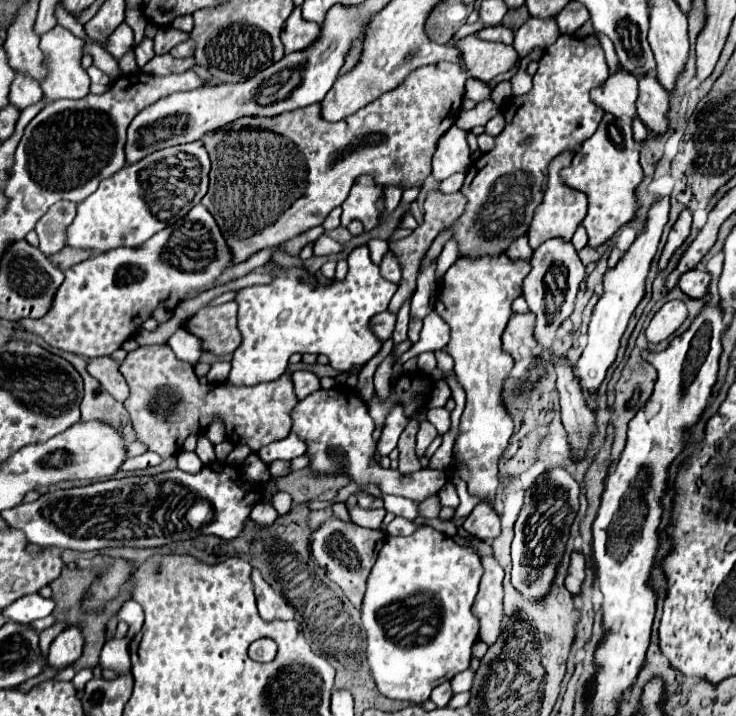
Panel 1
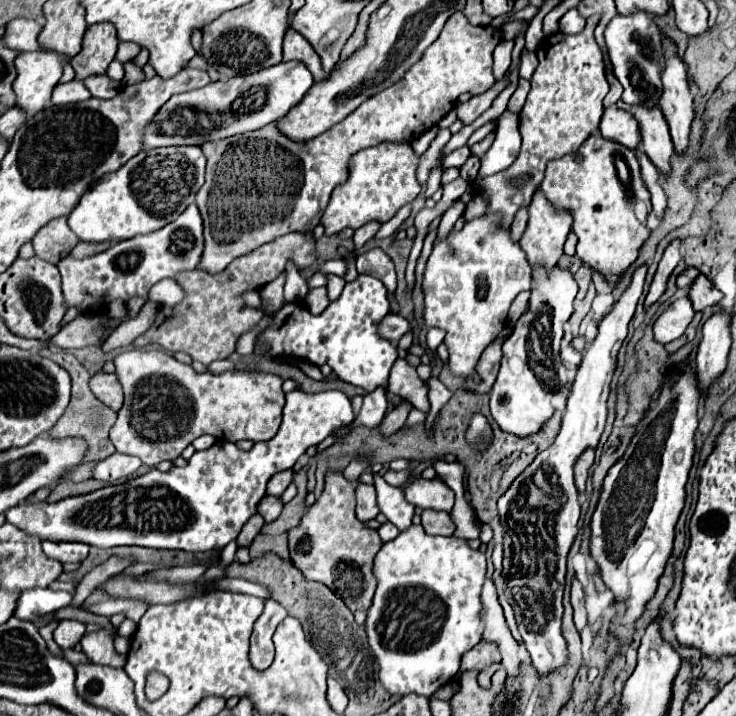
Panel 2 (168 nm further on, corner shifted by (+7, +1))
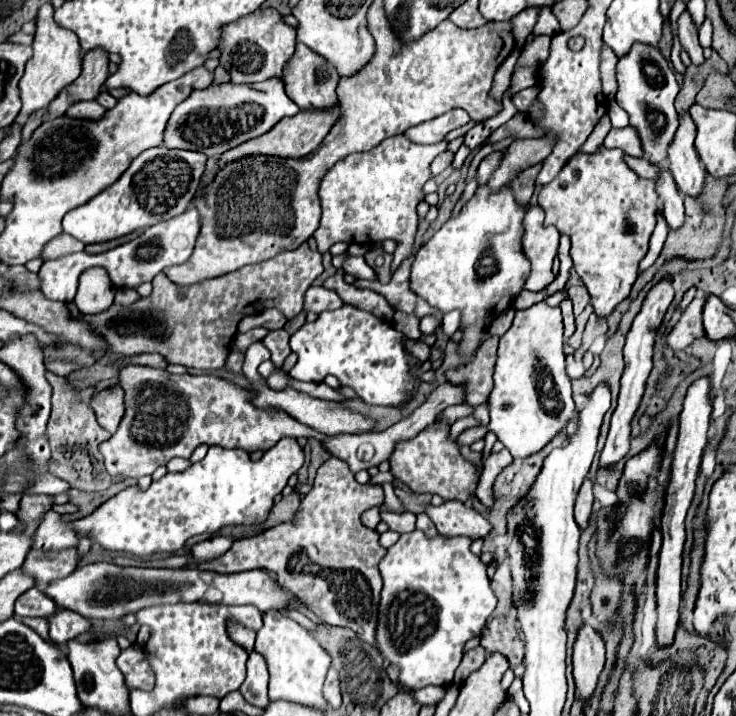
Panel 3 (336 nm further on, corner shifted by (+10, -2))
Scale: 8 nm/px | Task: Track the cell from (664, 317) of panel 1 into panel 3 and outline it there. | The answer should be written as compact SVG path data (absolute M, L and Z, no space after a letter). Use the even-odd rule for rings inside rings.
M698 292L692 304L686 308L674 330L668 334L668 344L672 350L684 350L688 348L696 338L704 336L704 326L702 326L702 308L706 304L706 294Z

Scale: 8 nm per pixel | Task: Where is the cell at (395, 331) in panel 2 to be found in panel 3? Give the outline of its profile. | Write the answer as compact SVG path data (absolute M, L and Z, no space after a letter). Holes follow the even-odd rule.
M404 340L404 346L406 346L406 350L408 350L410 354L414 354L414 356L416 356L420 362L430 360L430 346L428 346L428 344L424 344L422 340L418 340L418 342Z

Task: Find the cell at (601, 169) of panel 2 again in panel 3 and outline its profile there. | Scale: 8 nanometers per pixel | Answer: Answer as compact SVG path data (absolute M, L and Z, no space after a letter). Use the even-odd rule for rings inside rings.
M600 148L598 154L576 154L570 158L570 162L566 162L558 178L546 184L538 194L538 204L546 212L544 226L554 226L560 234L568 234L572 238L570 254L574 260L574 270L588 288L590 302L598 318L608 318L614 308L628 298L632 284L638 278L638 264L648 252L648 240L656 226L658 194L654 190L654 180L636 176L626 166L622 156L624 152L606 148Z

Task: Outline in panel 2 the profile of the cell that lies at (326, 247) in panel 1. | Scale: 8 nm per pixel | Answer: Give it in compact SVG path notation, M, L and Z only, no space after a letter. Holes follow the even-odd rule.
M289 233L257 247L243 257L237 257L221 273L211 275L201 269L195 269L193 273L181 273L177 281L187 291L185 301L173 309L161 309L159 321L155 321L149 331L137 337L133 345L145 347L149 343L157 343L167 353L183 351L205 367L217 359L227 359L231 353L235 353L237 339L255 327L264 315L260 309L246 306L239 295L247 289L259 289L273 281L285 269L287 259L291 259L299 269L309 267L315 261L315 243L305 239L301 233ZM161 313L165 315L161 317Z

